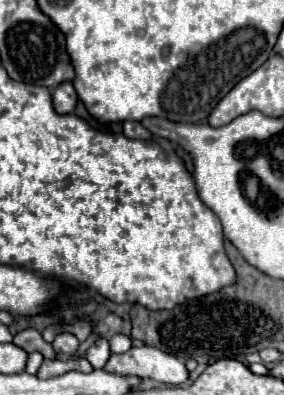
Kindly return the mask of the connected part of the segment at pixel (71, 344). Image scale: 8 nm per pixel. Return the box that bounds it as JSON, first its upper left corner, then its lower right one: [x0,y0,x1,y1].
[53,332,79,356]

